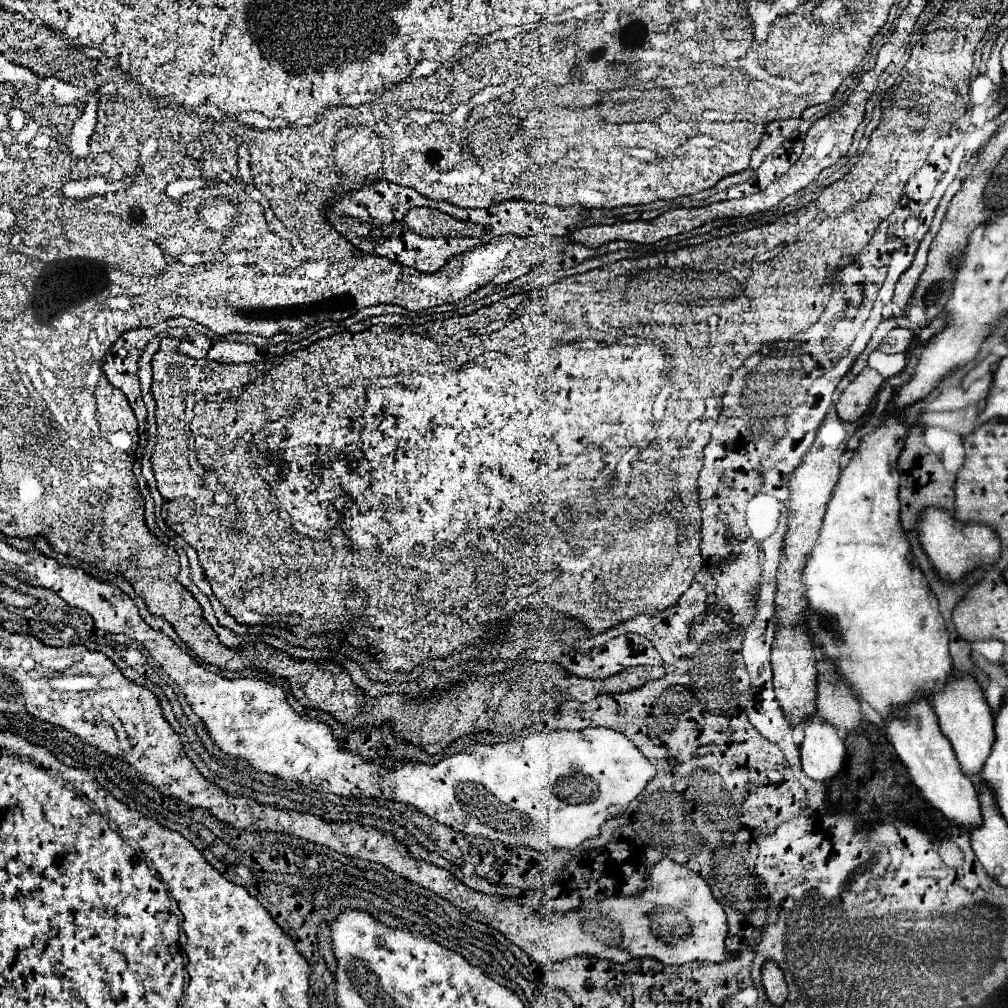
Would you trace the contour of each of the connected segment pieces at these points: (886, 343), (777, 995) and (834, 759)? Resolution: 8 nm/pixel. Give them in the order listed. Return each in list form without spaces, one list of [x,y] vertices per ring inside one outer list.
[[[896,327],[892,329],[880,343],[880,351],[882,353],[906,353],[910,349],[910,343],[912,343],[914,335],[912,331],[908,329],[902,329],[902,327]]]
[[[774,963],[764,965],[762,983],[764,983],[764,991],[766,991],[768,1001],[774,1005],[784,1005],[784,1001],[788,997],[788,989],[784,983],[784,975],[780,973],[780,969]]]
[[[814,713],[804,723],[804,741],[800,745],[800,755],[802,769],[808,777],[816,781],[828,781],[842,769],[846,747],[836,727]]]

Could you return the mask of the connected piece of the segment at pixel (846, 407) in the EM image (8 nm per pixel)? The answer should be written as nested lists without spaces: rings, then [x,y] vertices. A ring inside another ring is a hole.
[[[872,367],[862,369],[856,375],[856,379],[846,387],[846,391],[840,395],[840,399],[836,403],[838,415],[844,421],[858,421],[868,411],[882,381],[884,381],[884,377],[876,369],[872,369]]]

